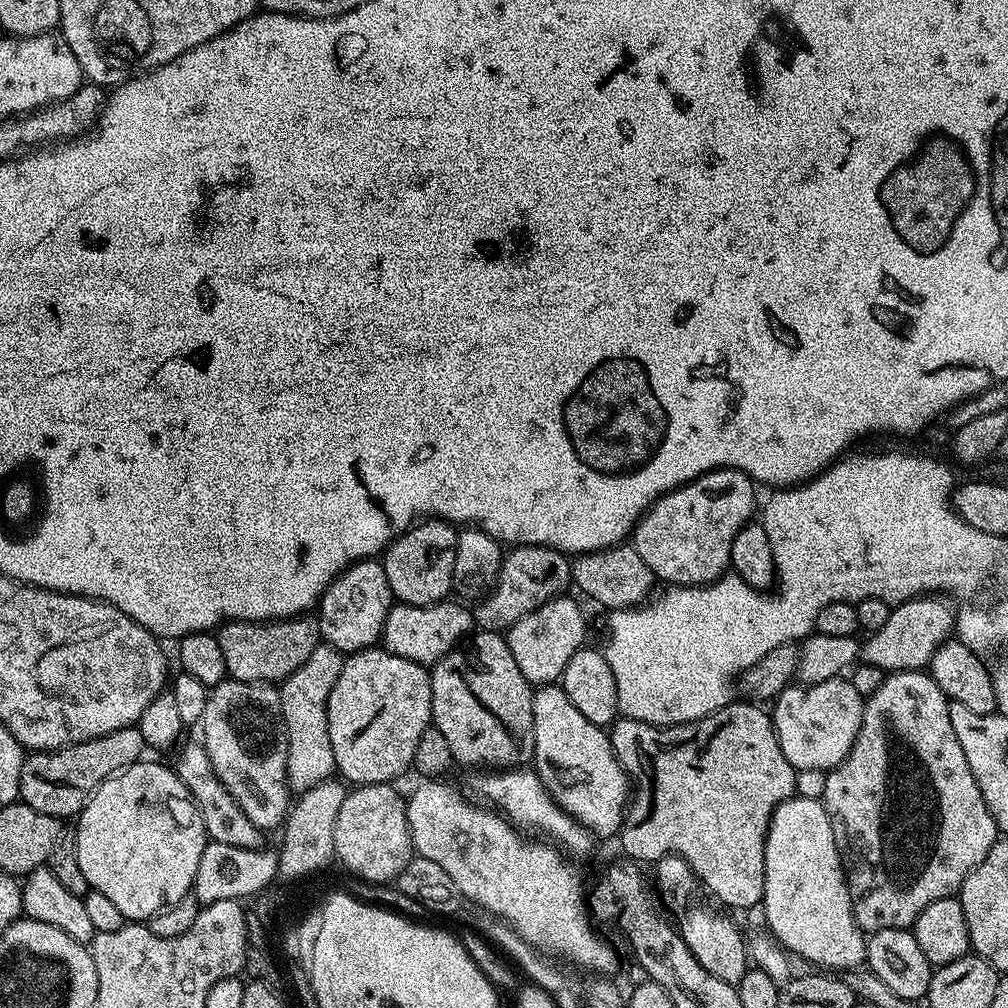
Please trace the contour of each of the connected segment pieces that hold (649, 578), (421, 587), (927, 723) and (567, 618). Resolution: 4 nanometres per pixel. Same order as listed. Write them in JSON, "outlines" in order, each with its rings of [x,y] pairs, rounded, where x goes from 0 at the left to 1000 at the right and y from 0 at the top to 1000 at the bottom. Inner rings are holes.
{"outlines":[[[[616,538],[610,544],[598,544],[592,548],[580,548],[572,551],[566,557],[567,561],[567,579],[575,582],[585,594],[591,599],[596,599],[599,605],[610,605],[613,603],[629,603],[644,594],[648,590],[649,572],[645,562],[633,554],[633,550],[628,546],[626,539]]],[[[432,514],[414,518],[404,528],[397,529],[385,541],[379,552],[383,565],[383,577],[390,592],[399,599],[435,599],[448,587],[448,570],[450,569],[450,546],[452,545],[453,525],[449,521]]],[[[920,666],[880,668],[875,681],[871,681],[871,685],[867,685],[867,688],[858,693],[855,720],[851,724],[851,732],[847,732],[847,740],[843,748],[839,748],[839,752],[830,762],[821,766],[819,788],[816,792],[817,803],[823,812],[823,819],[827,823],[827,835],[831,839],[834,850],[845,849],[843,864],[840,866],[841,882],[849,918],[858,927],[880,921],[904,922],[911,907],[915,907],[915,903],[923,899],[923,895],[931,895],[935,891],[948,889],[951,886],[957,871],[972,858],[978,847],[982,847],[982,843],[989,835],[988,816],[978,800],[978,792],[974,792],[974,784],[970,784],[970,776],[966,776],[966,768],[962,768],[958,748],[954,748],[954,739],[946,728],[946,720],[942,716],[941,697],[931,677],[927,677],[927,673]]],[[[563,589],[552,591],[534,601],[534,605],[510,617],[510,621],[502,628],[510,658],[514,660],[514,665],[518,665],[518,673],[522,673],[529,681],[552,679],[559,672],[562,657],[565,657],[565,653],[569,653],[569,649],[580,642],[579,630],[583,627],[583,619],[579,616],[574,597],[565,592]]]]}

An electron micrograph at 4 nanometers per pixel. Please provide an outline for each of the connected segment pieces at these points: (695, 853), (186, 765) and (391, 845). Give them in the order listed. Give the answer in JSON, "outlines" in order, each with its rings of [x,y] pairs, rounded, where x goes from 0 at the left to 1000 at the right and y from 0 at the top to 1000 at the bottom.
{"outlines":[[[[727,696],[721,698],[716,704],[704,708],[695,714],[689,714],[684,718],[668,718],[666,722],[653,722],[649,718],[633,716],[632,714],[612,713],[606,719],[607,743],[613,752],[613,756],[619,761],[625,775],[625,793],[619,807],[619,818],[613,826],[613,834],[619,840],[619,845],[627,855],[650,855],[658,849],[675,849],[690,866],[690,872],[695,878],[698,877],[719,897],[722,901],[746,901],[755,896],[758,891],[758,840],[760,839],[760,827],[764,819],[764,812],[768,804],[778,795],[785,794],[790,785],[791,763],[780,756],[780,748],[776,748],[776,740],[772,740],[770,725],[766,719],[765,709],[758,706],[750,696]]],[[[201,737],[187,738],[175,750],[173,765],[177,772],[190,786],[190,793],[198,802],[200,815],[206,824],[206,832],[211,837],[223,837],[224,839],[236,839],[237,841],[256,841],[263,836],[263,826],[232,796],[232,792],[220,780],[216,768],[212,768],[212,760],[204,748]]],[[[388,777],[350,781],[339,796],[339,804],[335,804],[335,815],[331,815],[332,852],[369,877],[392,874],[411,848],[403,812],[405,799],[389,781]]]]}

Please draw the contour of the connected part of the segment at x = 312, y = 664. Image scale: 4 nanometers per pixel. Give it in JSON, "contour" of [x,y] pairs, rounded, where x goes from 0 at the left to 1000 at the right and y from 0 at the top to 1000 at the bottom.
{"contour":[[[318,638],[277,680],[278,695],[282,719],[286,729],[286,751],[284,764],[286,765],[286,780],[291,787],[297,788],[315,780],[315,776],[330,773],[333,766],[331,744],[327,740],[327,724],[325,723],[325,693],[327,685],[331,685],[331,677],[335,677],[335,669],[339,669],[342,652],[326,639]]]}

